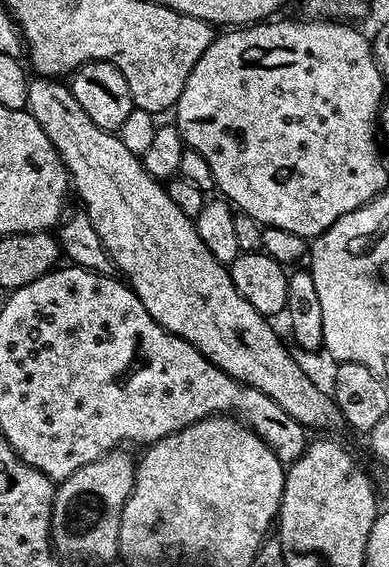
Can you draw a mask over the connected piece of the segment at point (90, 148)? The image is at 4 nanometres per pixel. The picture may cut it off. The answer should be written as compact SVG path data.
M36 77L28 84L28 105L26 108L29 115L34 117L34 121L38 121L38 125L42 125L42 133L46 133L46 137L50 137L50 141L54 145L54 149L60 152L62 161L68 169L71 186L80 194L80 199L84 202L82 207L83 214L90 217L90 221L94 225L98 237L102 237L102 245L106 245L106 253L110 253L110 257L116 263L117 272L126 280L132 292L142 301L142 305L146 305L146 313L150 313L150 317L154 317L154 321L158 321L158 325L162 325L170 333L174 333L178 337L182 337L190 345L194 345L194 349L198 349L206 358L214 364L218 369L222 369L230 377L237 379L239 383L250 385L254 389L258 389L262 393L266 393L266 397L274 397L274 401L278 401L278 405L282 405L282 409L286 409L286 413L290 413L290 417L294 417L294 421L298 421L305 429L317 427L317 432L324 433L327 427L341 426L344 423L344 415L338 409L335 398L331 394L328 395L300 368L300 363L294 356L288 352L289 344L276 336L276 331L271 327L269 320L262 314L258 313L258 309L254 309L254 305L250 305L250 301L246 301L246 297L242 297L242 293L238 293L238 289L232 280L232 272L225 264L218 261L218 257L214 257L214 253L210 253L210 249L206 249L206 245L202 241L202 237L198 237L196 225L193 220L186 217L186 213L182 213L182 209L178 209L178 205L174 205L174 201L170 201L165 184L144 168L144 161L141 156L131 152L130 149L120 139L119 134L111 131L103 131L98 125L94 125L94 121L90 121L90 113L86 113L86 109L82 109L82 105L78 105L78 97L74 97L71 86L67 82L61 81L56 77Z

